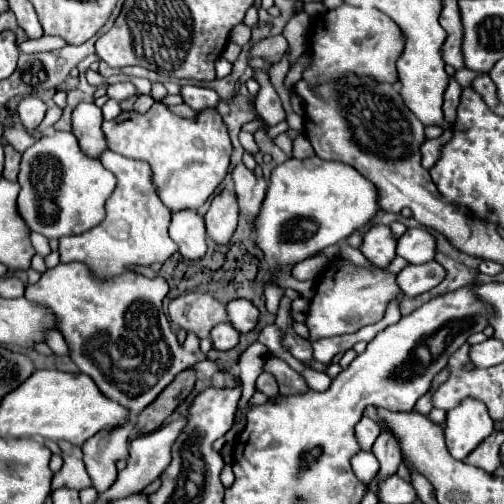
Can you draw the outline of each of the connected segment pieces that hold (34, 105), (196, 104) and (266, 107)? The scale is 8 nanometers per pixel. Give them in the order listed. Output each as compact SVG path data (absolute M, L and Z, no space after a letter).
M27 96L27 98L23 98L23 100L19 102L19 106L17 106L19 122L25 126L25 130L31 132L31 130L35 130L35 128L43 122L45 110L47 110L45 102L41 102L41 100L35 98L35 96Z
M181 86L181 96L195 110L217 108L219 102L221 102L221 98L219 98L219 94L215 90L201 88L201 86Z
M255 72L255 80L261 84L261 90L255 98L255 108L257 108L259 116L263 118L263 122L267 126L275 126L275 124L283 122L285 110L281 106L281 100L279 100L275 88L269 82L269 76L265 72Z

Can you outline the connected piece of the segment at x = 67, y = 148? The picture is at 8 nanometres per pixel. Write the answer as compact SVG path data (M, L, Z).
M53 132L41 136L23 152L19 172L21 192L17 212L31 232L47 238L71 236L97 226L105 218L105 200L115 188L115 176L99 160L87 156L73 132Z

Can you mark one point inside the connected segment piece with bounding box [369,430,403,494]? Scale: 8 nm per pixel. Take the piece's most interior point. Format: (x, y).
(386, 450)

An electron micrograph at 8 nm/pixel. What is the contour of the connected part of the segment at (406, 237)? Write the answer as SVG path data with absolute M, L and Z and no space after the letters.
M409 228L397 240L397 256L409 264L425 264L435 256L435 238L425 228Z

